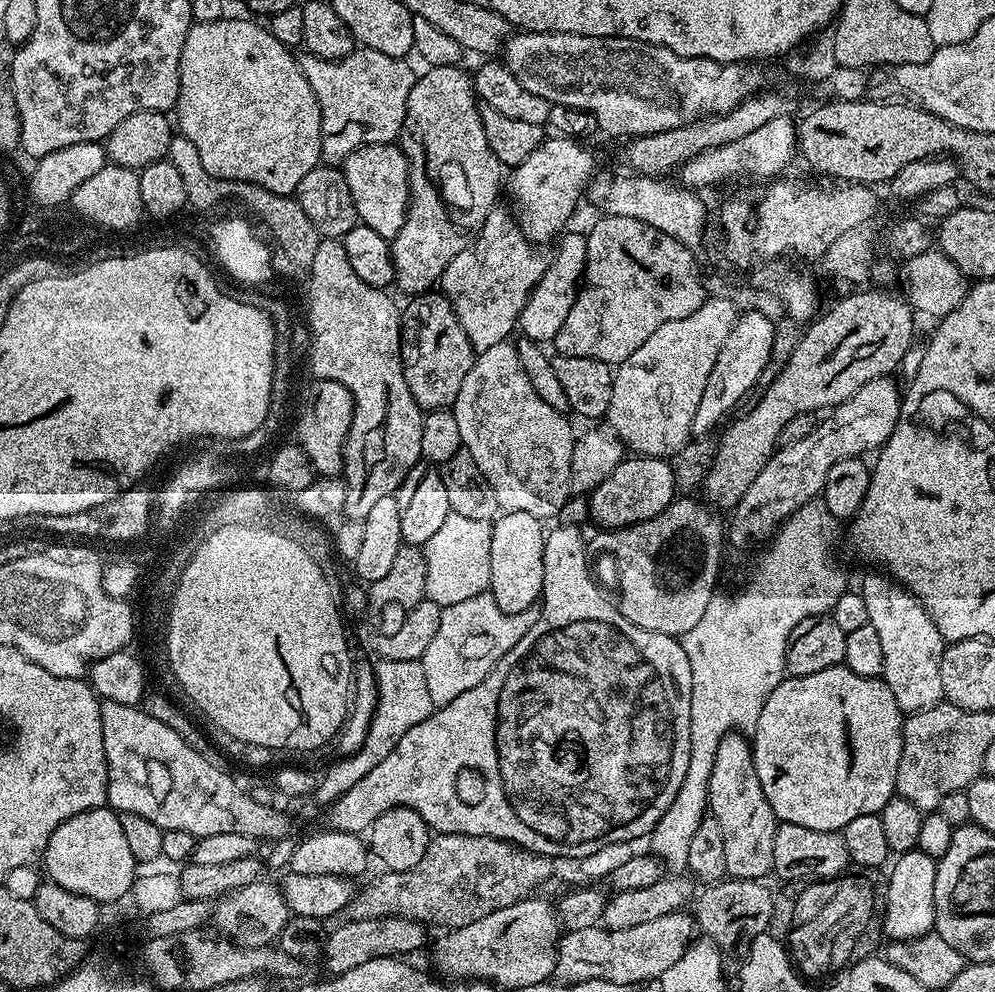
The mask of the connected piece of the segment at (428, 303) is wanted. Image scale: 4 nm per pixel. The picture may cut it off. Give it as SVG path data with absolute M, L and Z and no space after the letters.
M429 290L409 300L400 314L400 361L404 364L406 386L410 386L410 394L420 409L444 410L456 401L462 378L470 374L474 349L443 291Z

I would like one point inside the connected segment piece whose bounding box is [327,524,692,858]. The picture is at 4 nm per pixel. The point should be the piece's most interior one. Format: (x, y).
(580, 736)

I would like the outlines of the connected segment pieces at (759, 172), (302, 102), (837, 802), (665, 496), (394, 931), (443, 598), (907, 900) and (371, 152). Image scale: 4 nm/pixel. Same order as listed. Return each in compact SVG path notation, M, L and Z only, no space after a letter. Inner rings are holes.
M783 116L782 118L773 118L766 122L766 126L759 130L752 131L751 134L745 134L743 138L737 138L727 146L718 146L718 150L706 150L706 154L698 154L698 158L690 158L679 170L678 180L683 187L693 190L700 188L712 188L715 184L720 184L723 180L732 180L735 176L768 176L764 178L776 178L781 175L780 172L792 159L798 156L798 128L794 123L792 116Z
M225 18L193 23L182 46L180 89L174 120L179 135L194 142L198 158L202 158L202 166L206 166L210 174L223 180L245 180L274 194L292 196L298 182L322 164L322 122L318 98L314 98L314 90L310 90L310 82L306 82L293 49L278 42L263 23L252 20Z
M835 664L833 668L818 670L818 674L788 676L781 680L778 686L774 686L770 698L766 698L766 706L762 706L762 714L750 736L752 757L758 770L758 780L762 782L762 790L774 810L777 821L794 826L806 826L806 830L840 832L850 822L854 822L854 818L862 818L862 814L871 816L879 814L886 806L886 802L890 802L890 798L896 795L898 766L904 745L905 719L905 713L901 712L893 691L890 690L890 686L883 678L864 678L862 674L854 674L854 670L845 668L843 664Z
M633 455L620 461L620 465L587 497L592 520L604 530L625 528L643 520L652 520L677 499L678 489L674 470L667 459L659 456Z
M384 916L381 920L346 920L340 923L337 923L337 928L327 933L326 939L322 944L322 961L324 960L324 964L329 968L329 973L339 974L341 972L345 972L346 970L354 970L354 966L362 966L362 962L370 962L374 958L382 958L383 956L394 956L397 958L408 958L411 957L411 952L416 952L420 947L424 944L424 928L425 925L421 923L419 920L407 920L406 918L402 918L401 916Z
M449 512L446 522L442 522L442 527L434 533L434 538L422 545L426 558L427 599L445 608L489 591L491 533L489 521L462 518L462 514Z
M913 850L902 852L895 857L891 865L892 873L888 876L888 893L882 896L882 912L884 908L884 932L889 941L913 940L919 936L933 931L936 926L936 911L934 910L934 874L936 873L936 860L925 852Z
M395 143L363 144L344 159L342 171L354 198L356 219L391 241L408 213L408 159Z

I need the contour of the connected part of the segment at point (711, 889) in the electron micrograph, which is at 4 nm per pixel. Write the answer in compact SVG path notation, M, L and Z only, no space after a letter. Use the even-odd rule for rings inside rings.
M725 878L717 884L709 884L704 893L694 900L694 924L697 929L705 932L707 939L719 949L725 950L734 944L740 944L744 939L748 942L763 935L772 920L772 911L776 904L772 901L772 892L760 880L742 880ZM700 896L700 897L699 897Z

